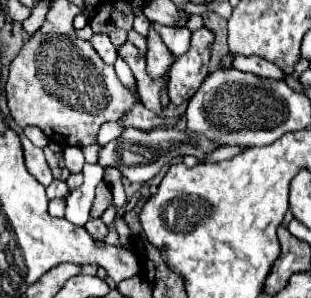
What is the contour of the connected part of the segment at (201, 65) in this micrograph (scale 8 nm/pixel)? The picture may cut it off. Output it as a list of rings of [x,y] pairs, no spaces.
[[[199,28],[191,36],[191,48],[175,60],[169,70],[169,98],[171,104],[181,104],[193,96],[199,84],[205,80],[211,46],[215,34],[209,28]]]

